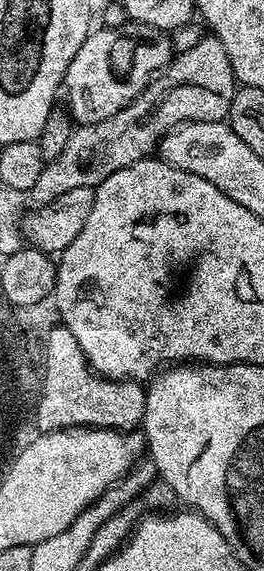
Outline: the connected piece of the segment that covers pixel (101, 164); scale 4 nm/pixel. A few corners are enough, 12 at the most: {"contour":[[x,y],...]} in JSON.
{"contour":[[200,38],[126,108],[77,125],[33,207],[143,162],[185,122],[223,122],[238,83]]}

